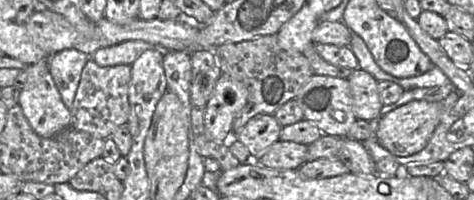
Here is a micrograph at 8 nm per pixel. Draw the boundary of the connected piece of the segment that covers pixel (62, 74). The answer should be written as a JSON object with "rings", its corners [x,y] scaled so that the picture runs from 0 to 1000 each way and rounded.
{"rings":[[[137,245],[97,290],[103,365],[143,545],[154,520],[173,350],[188,295],[190,280],[160,245]]]}

